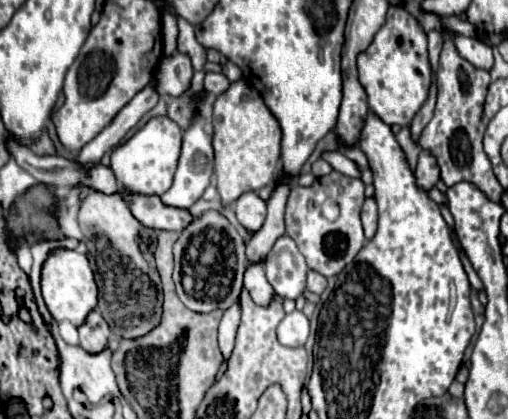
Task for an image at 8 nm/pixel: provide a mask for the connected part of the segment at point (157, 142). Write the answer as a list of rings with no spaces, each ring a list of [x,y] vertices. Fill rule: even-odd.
[[[152,117],[142,129],[138,129],[126,143],[118,145],[110,157],[110,169],[118,183],[130,195],[164,195],[174,179],[174,171],[180,157],[180,127],[168,117]]]

